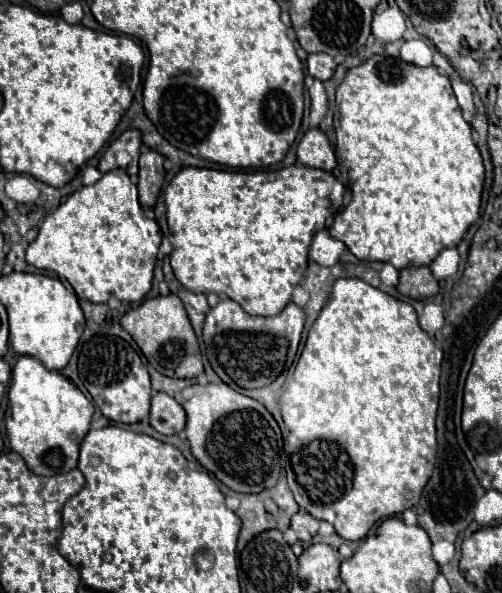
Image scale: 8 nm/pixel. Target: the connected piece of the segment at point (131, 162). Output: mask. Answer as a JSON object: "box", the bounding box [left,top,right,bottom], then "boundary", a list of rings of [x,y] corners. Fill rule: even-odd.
{"box":[97,129,141,181],"boundary":[[[127,129],[105,149],[97,169],[101,173],[107,173],[111,169],[121,167],[131,175],[133,181],[137,181],[140,149],[141,133],[137,129]]]}

